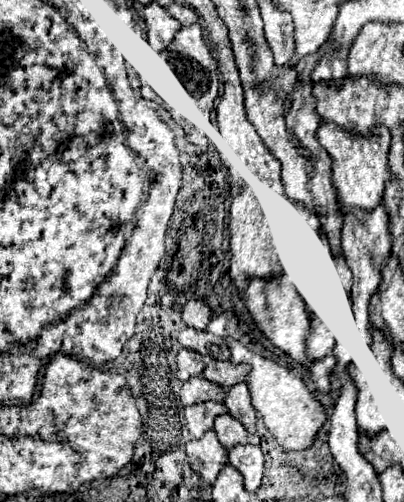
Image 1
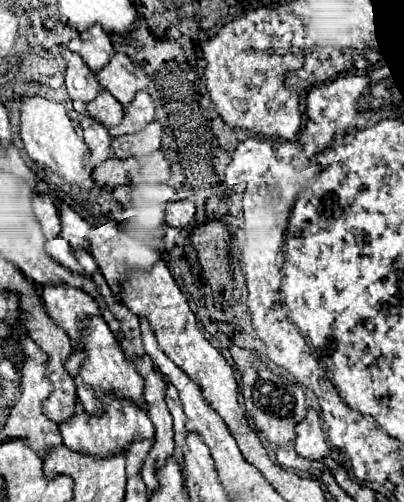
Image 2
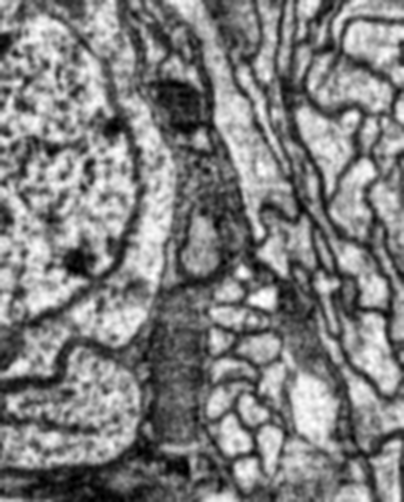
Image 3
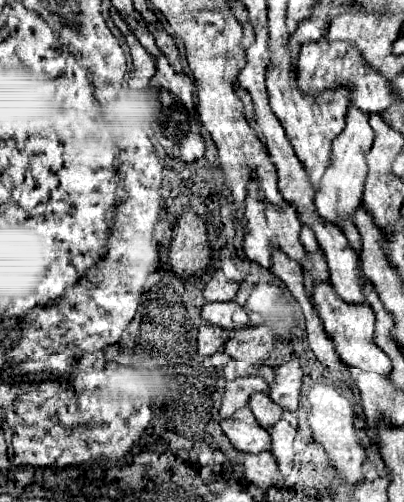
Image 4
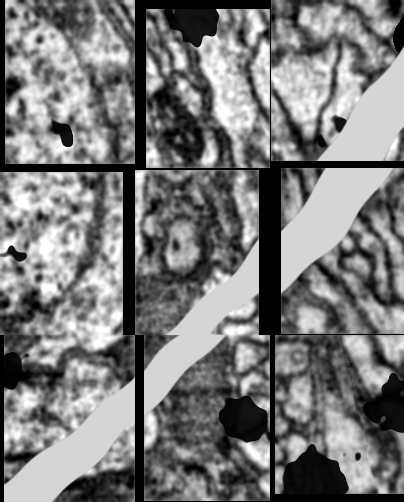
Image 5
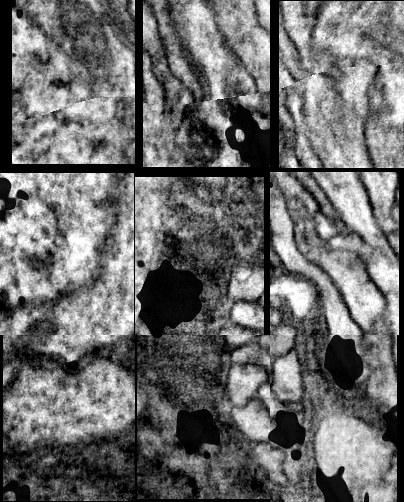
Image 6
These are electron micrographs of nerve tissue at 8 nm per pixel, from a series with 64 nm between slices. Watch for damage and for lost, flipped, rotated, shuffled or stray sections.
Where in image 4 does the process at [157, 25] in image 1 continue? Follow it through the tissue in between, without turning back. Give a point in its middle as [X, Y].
[144, 66]

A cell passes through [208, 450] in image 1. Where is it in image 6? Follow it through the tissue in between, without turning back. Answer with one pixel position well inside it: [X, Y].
[256, 422]

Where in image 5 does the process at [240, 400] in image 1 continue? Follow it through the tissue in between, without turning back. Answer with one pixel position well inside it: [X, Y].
[299, 408]

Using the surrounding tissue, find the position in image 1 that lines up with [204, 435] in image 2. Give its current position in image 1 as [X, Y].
[263, 65]

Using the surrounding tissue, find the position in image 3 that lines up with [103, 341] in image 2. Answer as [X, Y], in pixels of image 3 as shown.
[331, 187]

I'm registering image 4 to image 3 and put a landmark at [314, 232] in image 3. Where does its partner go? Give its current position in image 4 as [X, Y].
[302, 232]

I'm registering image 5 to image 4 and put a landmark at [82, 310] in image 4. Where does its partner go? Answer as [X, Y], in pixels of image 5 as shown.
[77, 317]

